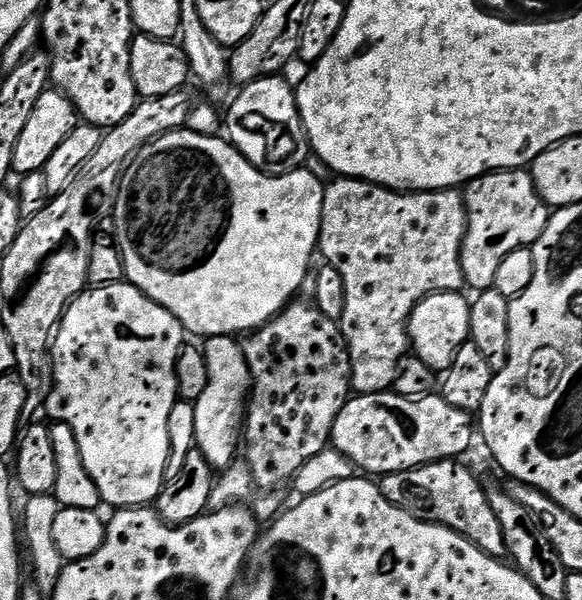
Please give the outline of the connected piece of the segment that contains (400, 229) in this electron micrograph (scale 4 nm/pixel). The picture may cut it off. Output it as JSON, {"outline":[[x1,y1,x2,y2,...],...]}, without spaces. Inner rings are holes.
{"outline":[[344,177,325,183,319,255,343,277,347,289,347,305,339,322,349,345,351,381,356,394,370,395,392,388,399,361,411,351,409,318,419,301,441,291,460,292,465,287,461,250,466,233,467,209,460,190,393,191,390,187]]}

